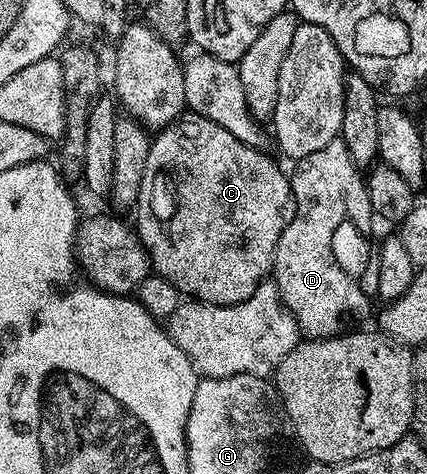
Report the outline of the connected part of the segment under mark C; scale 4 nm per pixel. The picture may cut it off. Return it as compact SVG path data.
M191 110L177 116L165 128L159 129L152 136L150 154L146 154L146 170L142 170L142 186L138 190L138 198L134 205L134 213L136 212L134 227L136 233L140 235L142 246L148 251L148 263L151 271L155 275L166 278L166 282L173 284L181 297L200 300L203 304L217 304L218 306L230 306L238 302L246 302L246 298L250 298L250 294L254 294L254 290L258 290L258 286L264 283L266 277L271 273L272 259L276 253L278 238L286 223L284 207L287 204L289 207L292 186L289 173L283 172L267 156L268 154L267 151L251 148L238 142L238 138L234 138L234 134L230 134L230 130L222 130L222 126L218 126L218 122L210 122L210 118L200 116Z

